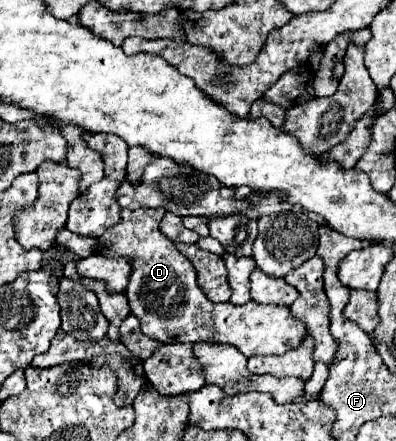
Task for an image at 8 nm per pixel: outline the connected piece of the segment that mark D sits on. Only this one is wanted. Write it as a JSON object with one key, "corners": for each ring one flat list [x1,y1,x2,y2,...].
{"corners":[[139,208,139,210,121,210,121,222,105,230,101,238,97,238,97,252,103,256,127,256,133,264,133,274,129,278,129,286,125,290,131,306,131,314,135,314,141,322,143,334,149,338,161,340,165,344,173,342,223,342,231,344,237,350,241,350,247,358,257,356,257,354,283,354,291,348,297,348,307,334,303,324,299,324,287,306,279,304,257,304,257,302,247,302,243,306,235,306,231,302,225,304,213,304,205,292,201,290,197,282,197,272,193,264,179,252,175,250,175,244,167,240,161,230,159,222,163,218,165,210,149,210,149,208]]}

